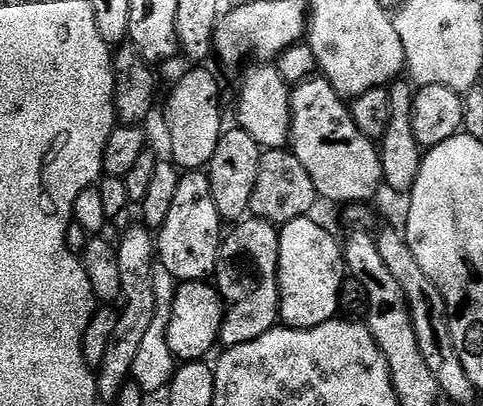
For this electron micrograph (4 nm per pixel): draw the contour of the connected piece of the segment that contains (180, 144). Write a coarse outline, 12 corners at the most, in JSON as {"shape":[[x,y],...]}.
{"shape":[[188,67],[164,105],[170,160],[207,170],[226,122],[220,81]]}

